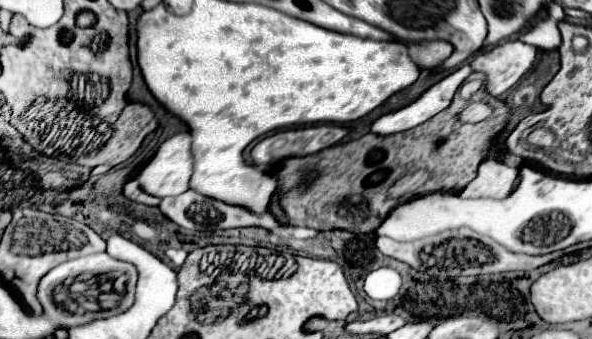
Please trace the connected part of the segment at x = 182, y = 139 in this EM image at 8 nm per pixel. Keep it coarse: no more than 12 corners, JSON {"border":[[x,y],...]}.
{"border":[[190,133],[158,147],[136,179],[164,199],[188,191]]}

